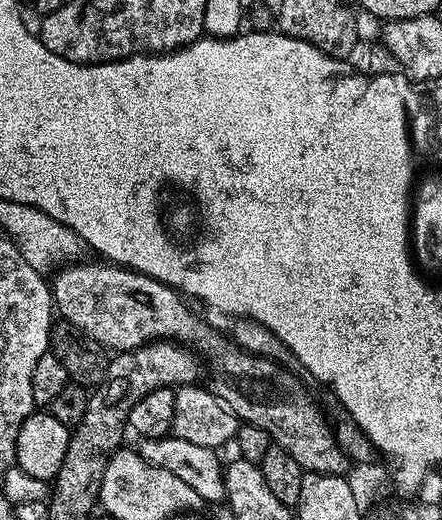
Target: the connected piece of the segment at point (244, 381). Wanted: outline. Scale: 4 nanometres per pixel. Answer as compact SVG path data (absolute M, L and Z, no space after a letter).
M76 261L56 270L55 280L52 278L49 283L54 310L63 314L64 324L94 339L104 349L112 347L112 352L115 353L137 350L155 340L172 340L189 345L191 350L202 356L206 362L207 359L211 362L211 367L215 370L213 391L232 406L244 424L265 429L272 444L289 453L289 457L293 457L293 461L297 461L297 465L301 465L304 472L316 471L322 475L341 476L348 474L347 453L340 447L338 438L333 434L333 427L327 424L327 419L319 412L318 405L307 396L306 389L285 368L278 367L279 363L274 358L263 358L243 351L226 334L218 335L209 324L202 323L187 308L188 300L180 292L167 287L161 281L142 275L139 271L132 271L130 267L121 267L106 261L83 262Z

